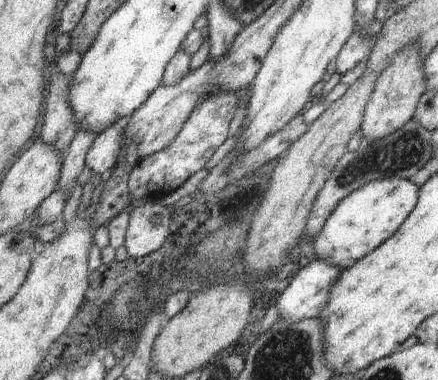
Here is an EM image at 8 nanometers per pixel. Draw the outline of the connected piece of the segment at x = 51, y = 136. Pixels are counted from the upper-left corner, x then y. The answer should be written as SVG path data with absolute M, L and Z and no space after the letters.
M56 71L51 81L50 94L47 100L47 113L43 117L40 140L53 145L62 156L69 151L77 135L77 121L73 107L69 103L72 78Z

